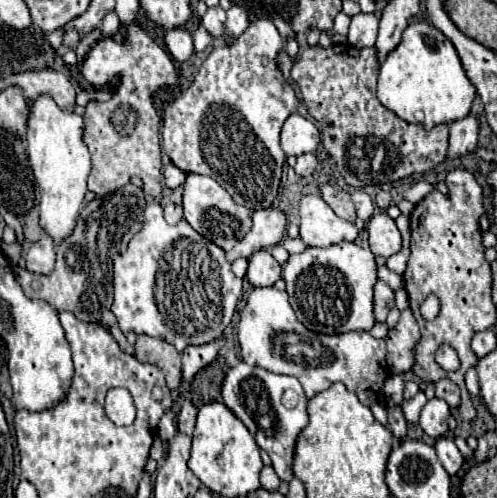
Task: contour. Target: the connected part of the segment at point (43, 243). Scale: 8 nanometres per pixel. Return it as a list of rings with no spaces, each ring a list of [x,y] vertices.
[[[44,234],[38,242],[32,244],[26,256],[26,268],[34,274],[50,274],[54,270],[54,260],[56,260],[56,246],[54,240]]]

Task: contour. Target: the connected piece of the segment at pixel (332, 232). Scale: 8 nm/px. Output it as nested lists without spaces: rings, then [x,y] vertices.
[[[304,196],[300,202],[300,238],[306,246],[328,248],[338,242],[354,242],[358,228],[344,222],[320,196]]]

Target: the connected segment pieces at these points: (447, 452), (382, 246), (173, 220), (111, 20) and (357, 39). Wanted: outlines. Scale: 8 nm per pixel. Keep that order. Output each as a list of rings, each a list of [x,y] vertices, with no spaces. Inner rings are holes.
[[[438,438],[436,444],[436,454],[438,454],[438,460],[442,462],[442,466],[446,468],[448,474],[458,474],[458,470],[462,468],[464,464],[464,456],[460,454],[460,450],[456,448],[456,444],[450,440],[450,438]]]
[[[376,212],[368,222],[368,244],[376,256],[388,258],[402,248],[402,236],[396,222],[386,212]]]
[[[166,204],[164,206],[164,216],[168,224],[178,224],[182,220],[182,206],[176,204]]]
[[[110,12],[104,16],[102,20],[102,34],[104,36],[114,36],[120,28],[120,20],[118,20],[118,14],[116,12]]]
[[[360,12],[352,16],[348,42],[354,48],[372,48],[376,42],[376,34],[378,34],[378,18],[374,14]]]

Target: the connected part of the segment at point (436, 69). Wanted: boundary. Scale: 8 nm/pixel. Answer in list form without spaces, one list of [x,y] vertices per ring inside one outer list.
[[[412,20],[410,26],[404,30],[402,42],[380,64],[378,100],[380,100],[380,104],[384,108],[388,108],[398,118],[402,118],[402,120],[406,120],[410,124],[422,124],[424,128],[430,130],[430,128],[434,128],[438,124],[452,124],[456,120],[462,120],[462,118],[466,118],[470,114],[474,96],[476,96],[476,88],[468,80],[454,44],[440,30],[434,30],[434,26],[430,26],[428,22]]]

